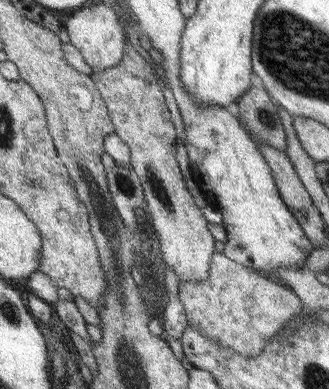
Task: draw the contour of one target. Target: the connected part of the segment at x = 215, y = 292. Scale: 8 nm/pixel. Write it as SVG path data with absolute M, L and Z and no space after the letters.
M225 253L214 254L208 277L203 282L180 281L177 298L185 309L188 326L191 329L201 330L207 338L223 345L222 348L231 347L243 359L257 357L267 345L270 345L276 334L283 330L299 312L303 312L302 300L288 286L256 270L241 266L234 259L227 258Z

